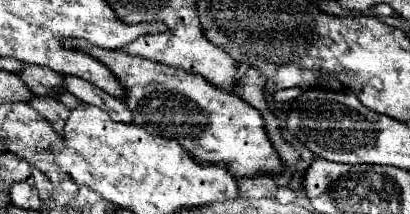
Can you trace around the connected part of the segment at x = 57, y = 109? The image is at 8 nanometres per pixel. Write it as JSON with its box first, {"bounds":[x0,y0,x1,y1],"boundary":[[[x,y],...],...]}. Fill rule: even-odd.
{"bounds":[29,96,69,134],"boundary":[[[33,96],[33,98],[29,100],[29,104],[31,104],[37,112],[41,112],[41,114],[51,122],[51,126],[55,128],[57,134],[63,134],[65,122],[67,122],[67,118],[69,118],[69,108],[67,108],[67,106],[63,106],[61,102],[53,100],[53,98],[49,98],[49,96]]]}

